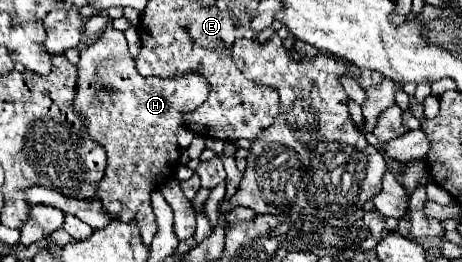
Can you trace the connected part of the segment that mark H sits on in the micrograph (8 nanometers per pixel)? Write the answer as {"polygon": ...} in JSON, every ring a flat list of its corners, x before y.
{"polygon":[[108,26,102,36,88,46,86,50,80,52,80,62,78,62,78,86,76,86,76,98,74,98,74,108,78,114,86,118,86,130,92,140,104,146,108,154,108,168,106,176,98,186,98,198,102,200,102,206,106,212,114,214,122,222,138,222,142,238,154,238,158,226,156,226,156,216,150,206,150,194,158,190,162,184,166,184,180,160,180,148,176,142,176,132,182,124,182,116,194,108,198,108,210,92,210,84,202,74,190,72,184,76,178,76,174,80,164,80,164,78,144,78,138,74,136,64,128,52,128,44,124,38,124,32]]}

